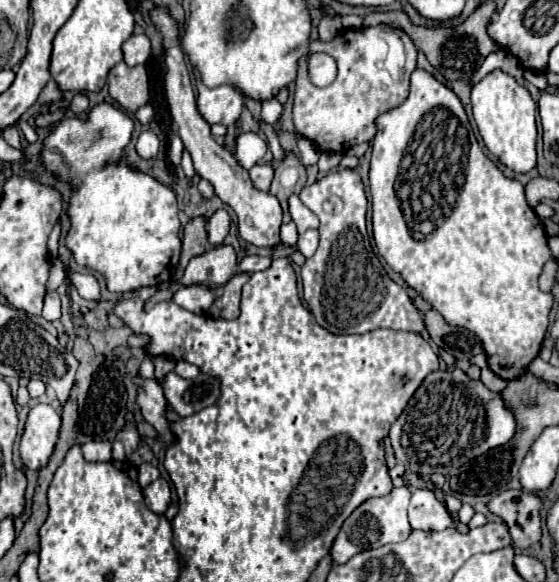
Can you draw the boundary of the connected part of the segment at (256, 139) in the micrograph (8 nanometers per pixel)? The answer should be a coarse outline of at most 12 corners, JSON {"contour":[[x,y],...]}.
{"contour":[[254,132],[238,136],[236,158],[250,170],[268,150]]}

